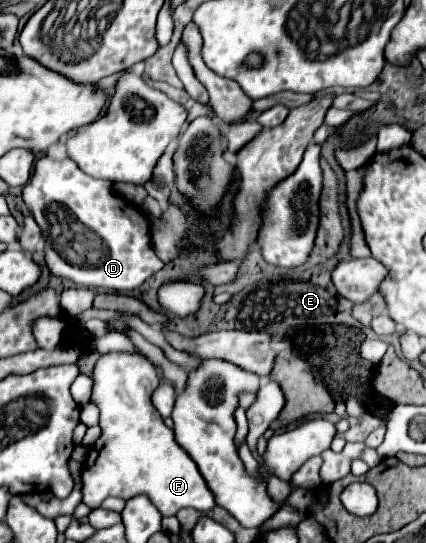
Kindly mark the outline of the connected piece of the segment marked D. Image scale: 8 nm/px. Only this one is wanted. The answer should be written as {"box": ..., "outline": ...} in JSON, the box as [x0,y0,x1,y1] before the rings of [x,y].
{"box":[23,156,163,292],"outline":[[[43,156],[35,164],[35,172],[23,188],[23,200],[27,202],[35,222],[39,224],[45,240],[45,262],[53,274],[59,278],[67,278],[79,286],[99,288],[107,292],[125,292],[137,290],[149,276],[163,268],[163,262],[151,248],[149,236],[149,218],[145,212],[137,212],[133,204],[125,204],[121,196],[115,196],[109,190],[111,182],[97,180],[79,170],[79,166],[71,160],[51,160]]]}

